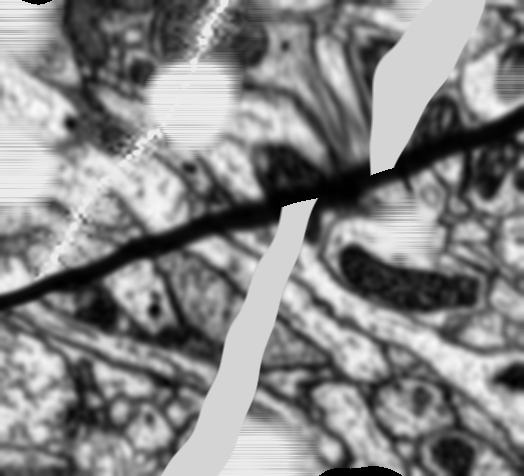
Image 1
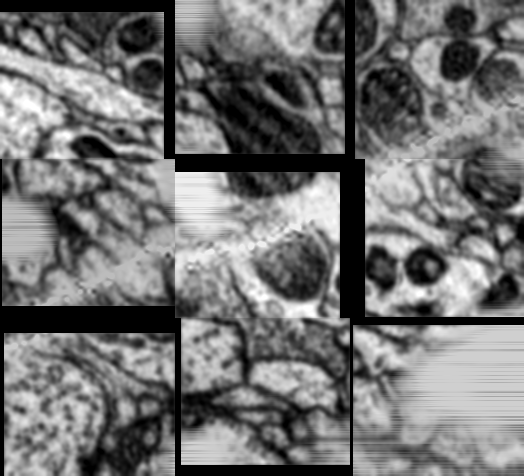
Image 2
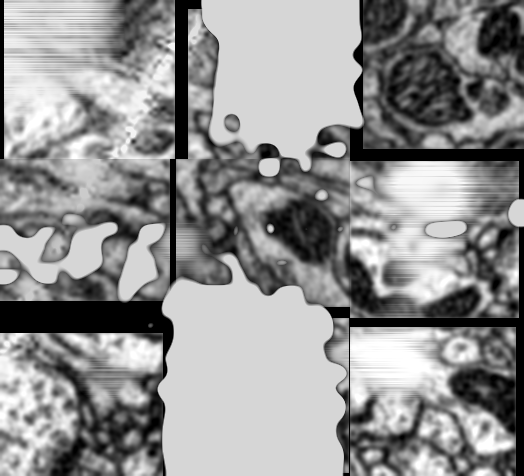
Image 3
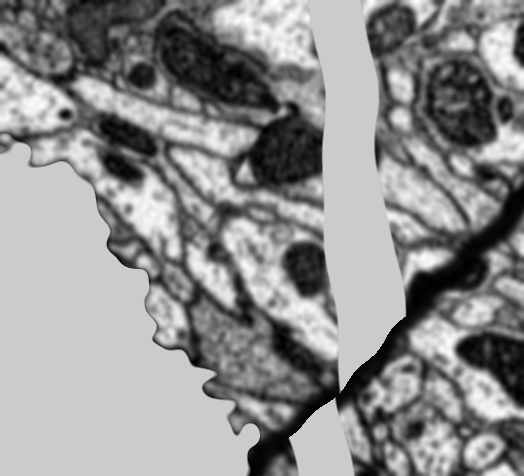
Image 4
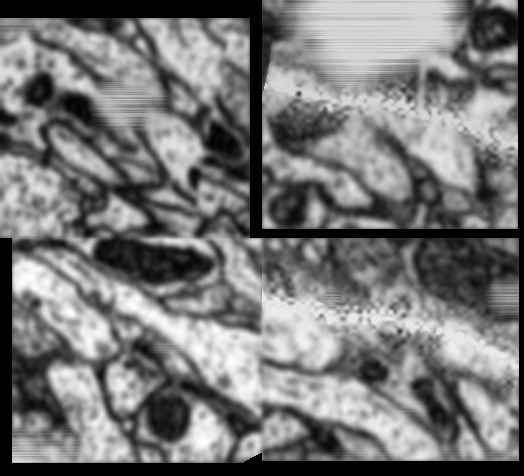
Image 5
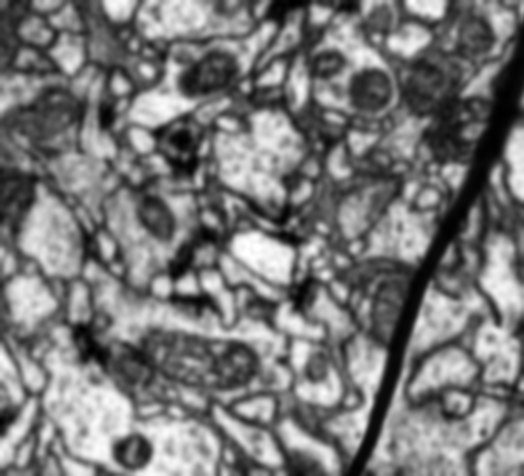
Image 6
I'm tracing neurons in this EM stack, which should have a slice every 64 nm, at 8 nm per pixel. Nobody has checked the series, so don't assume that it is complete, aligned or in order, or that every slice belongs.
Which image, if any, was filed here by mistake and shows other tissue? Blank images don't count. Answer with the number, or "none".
6

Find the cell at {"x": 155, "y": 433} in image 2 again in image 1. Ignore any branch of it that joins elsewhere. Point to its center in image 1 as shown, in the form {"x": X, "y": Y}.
{"x": 118, "y": 415}

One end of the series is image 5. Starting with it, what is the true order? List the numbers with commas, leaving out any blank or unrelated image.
5, 1, 4, 3, 2

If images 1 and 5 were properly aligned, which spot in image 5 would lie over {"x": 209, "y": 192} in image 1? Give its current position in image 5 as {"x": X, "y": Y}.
{"x": 463, "y": 444}

